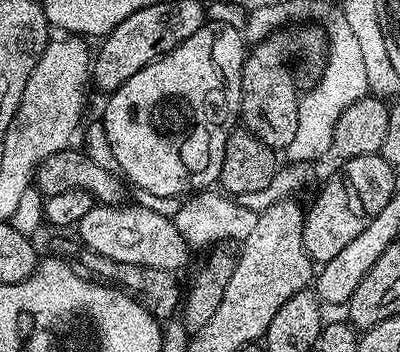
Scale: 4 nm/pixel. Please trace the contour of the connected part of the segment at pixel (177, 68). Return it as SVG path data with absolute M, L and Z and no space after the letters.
M204 23L189 35L189 39L185 39L185 43L173 47L173 51L164 57L137 71L129 83L117 87L117 91L106 98L103 133L116 163L123 168L122 176L128 182L131 180L137 188L155 197L179 198L196 191L210 190L218 182L225 143L240 120L245 37L240 30L239 33L231 25L214 29L211 23Z

